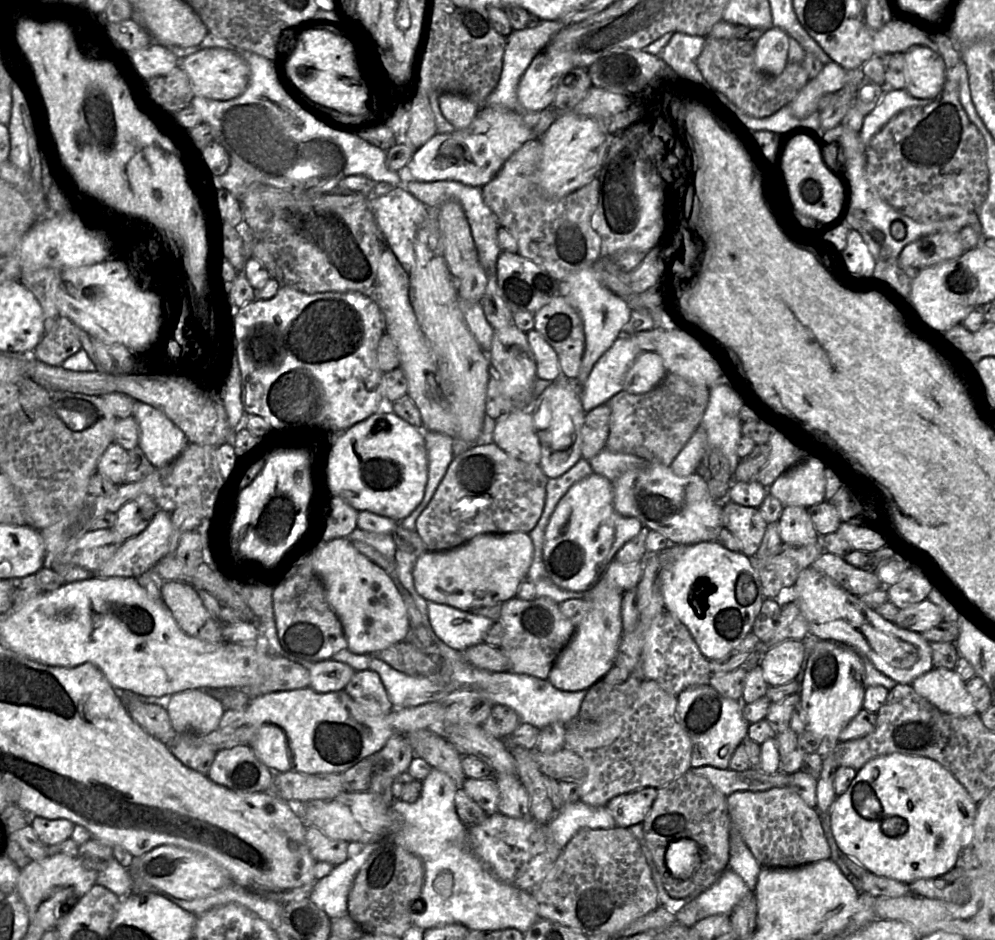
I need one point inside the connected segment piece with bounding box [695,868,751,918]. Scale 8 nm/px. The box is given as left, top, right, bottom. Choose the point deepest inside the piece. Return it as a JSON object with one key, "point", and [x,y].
{"point":[724,894]}

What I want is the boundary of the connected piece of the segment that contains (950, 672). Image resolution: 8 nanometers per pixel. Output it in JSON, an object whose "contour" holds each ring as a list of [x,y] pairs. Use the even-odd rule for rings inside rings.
{"contour":[[[933,668],[916,678],[911,686],[942,712],[956,716],[977,713],[966,683],[954,669]]]}

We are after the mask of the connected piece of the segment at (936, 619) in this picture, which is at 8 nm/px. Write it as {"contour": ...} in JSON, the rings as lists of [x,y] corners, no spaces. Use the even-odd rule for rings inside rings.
{"contour":[[[925,599],[920,603],[900,609],[894,623],[900,628],[921,634],[942,621],[941,607]]]}

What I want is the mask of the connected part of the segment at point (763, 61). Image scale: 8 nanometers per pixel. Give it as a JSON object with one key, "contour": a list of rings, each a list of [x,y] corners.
{"contour":[[[771,27],[755,42],[755,64],[763,72],[777,76],[787,64],[790,36],[782,29]]]}

